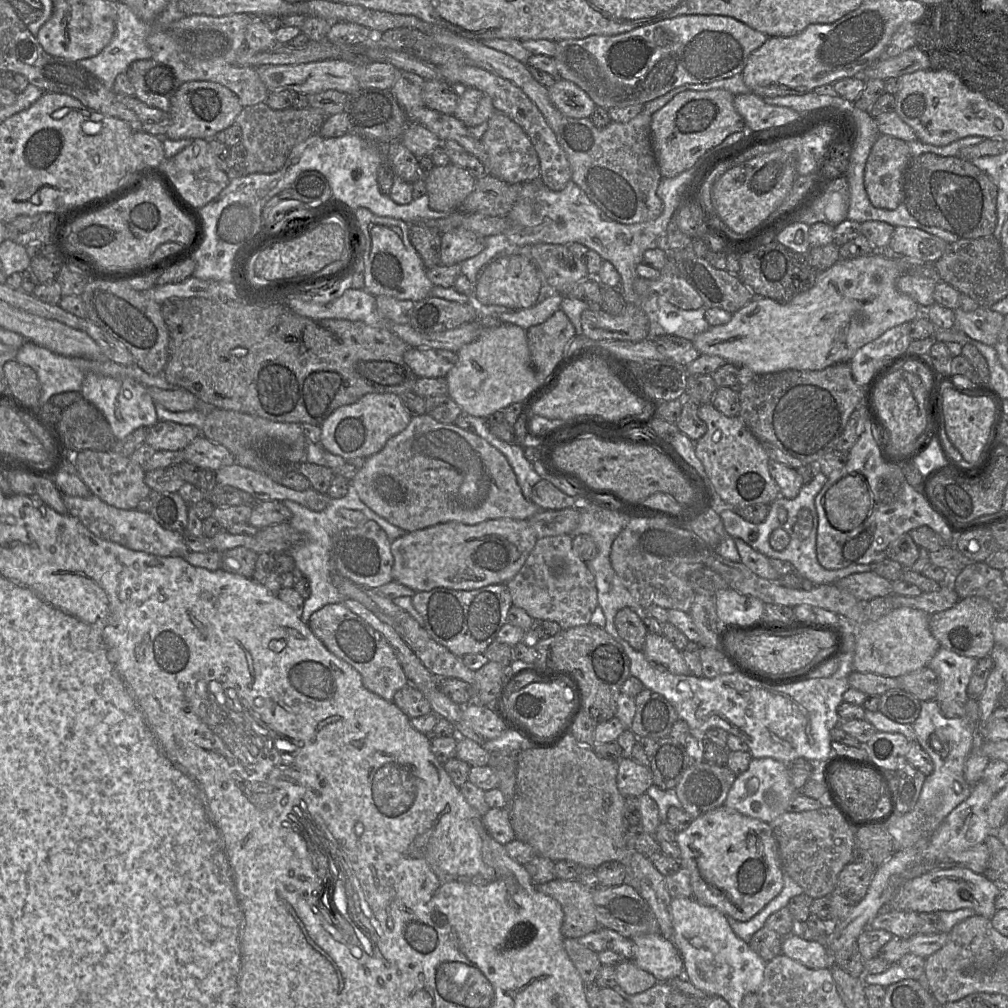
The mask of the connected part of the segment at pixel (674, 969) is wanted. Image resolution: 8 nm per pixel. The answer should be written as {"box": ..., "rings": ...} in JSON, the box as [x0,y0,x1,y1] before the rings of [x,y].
{"box":[629,934,684,982],"rings":[[[659,934],[629,938],[633,942],[632,960],[640,969],[651,973],[658,982],[669,982],[684,976],[682,957],[672,940]]]}

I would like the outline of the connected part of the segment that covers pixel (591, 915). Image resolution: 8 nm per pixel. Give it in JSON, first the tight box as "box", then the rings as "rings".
{"box":[536,879,599,938],"rings":[[[554,879],[550,882],[536,885],[536,889],[557,900],[562,906],[564,920],[561,927],[565,938],[579,938],[599,928],[596,919],[596,909],[593,901],[593,890],[580,883],[578,880]]]}

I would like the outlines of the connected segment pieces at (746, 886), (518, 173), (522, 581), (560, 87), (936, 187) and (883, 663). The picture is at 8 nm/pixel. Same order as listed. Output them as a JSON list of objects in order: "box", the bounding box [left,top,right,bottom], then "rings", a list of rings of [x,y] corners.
[{"box":[676,805,783,922],"rings":[[[722,805],[698,816],[688,828],[677,832],[676,843],[681,850],[681,867],[689,871],[692,897],[740,922],[747,922],[753,918],[783,888],[783,869],[778,843],[767,822]]]},{"box":[481,112,540,186],"rings":[[[495,112],[481,138],[488,156],[488,173],[513,186],[540,181],[540,162],[537,152],[523,129],[506,115]]]},{"box":[506,534,598,630],"rings":[[[569,534],[538,539],[522,568],[506,584],[513,605],[524,609],[535,620],[557,622],[562,630],[589,624],[598,606],[595,577],[575,553]]]},{"box":[548,78,596,118],"rings":[[[557,78],[548,93],[553,105],[567,117],[590,118],[596,107],[584,90],[568,80]]]},{"box":[903,153,998,239],"rings":[[[923,153],[912,156],[903,174],[904,204],[920,224],[950,232],[960,239],[993,235],[997,225],[998,189],[971,160]]]},{"box":[850,607,941,677],"rings":[[[899,607],[875,621],[863,621],[856,627],[850,627],[856,629],[853,669],[862,673],[899,677],[927,667],[941,647],[931,634],[929,618],[930,615],[922,610]]]}]

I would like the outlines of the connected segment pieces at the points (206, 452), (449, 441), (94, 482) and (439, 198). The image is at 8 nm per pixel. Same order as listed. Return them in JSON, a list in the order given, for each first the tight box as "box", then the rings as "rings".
[{"box":[183,435,235,472],"rings":[[[200,435],[183,450],[184,461],[200,469],[216,472],[220,468],[231,466],[235,457],[222,445],[216,444]]]},{"box":[351,413,544,532],"rings":[[[426,413],[412,417],[403,431],[390,438],[379,452],[366,458],[351,482],[368,508],[406,532],[451,521],[475,525],[501,518],[528,520],[544,511],[523,496],[512,467],[498,449],[478,435],[454,423],[438,422]]]},{"box":[73,450,151,510],"rings":[[[84,450],[75,453],[73,462],[77,472],[91,491],[105,503],[124,510],[135,509],[138,503],[148,497],[151,488],[145,483],[145,471],[143,467],[114,451],[96,452]]]},{"box":[424,163,476,213],"rings":[[[451,163],[434,166],[424,181],[430,208],[446,213],[459,209],[476,183],[467,168]]]}]

